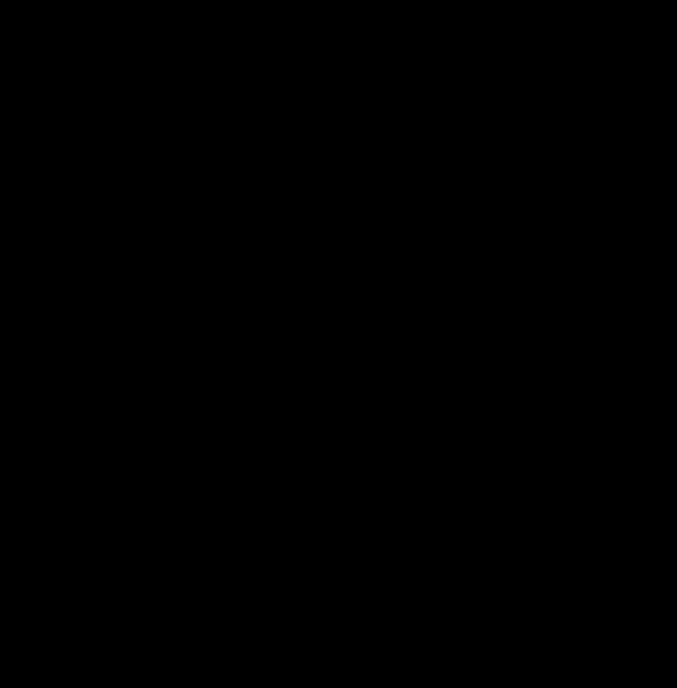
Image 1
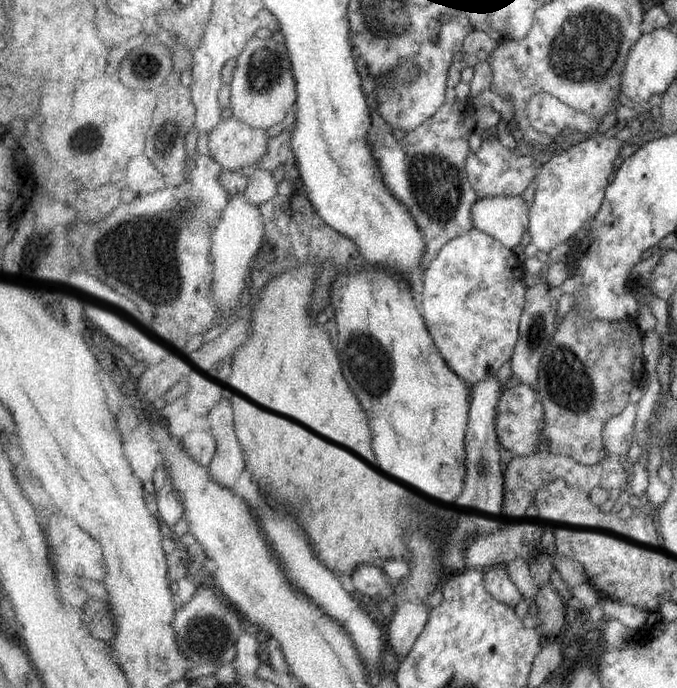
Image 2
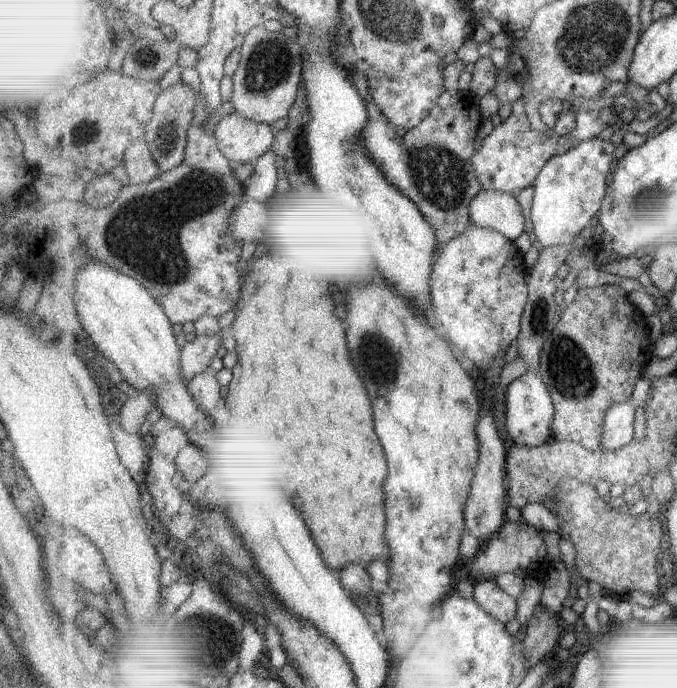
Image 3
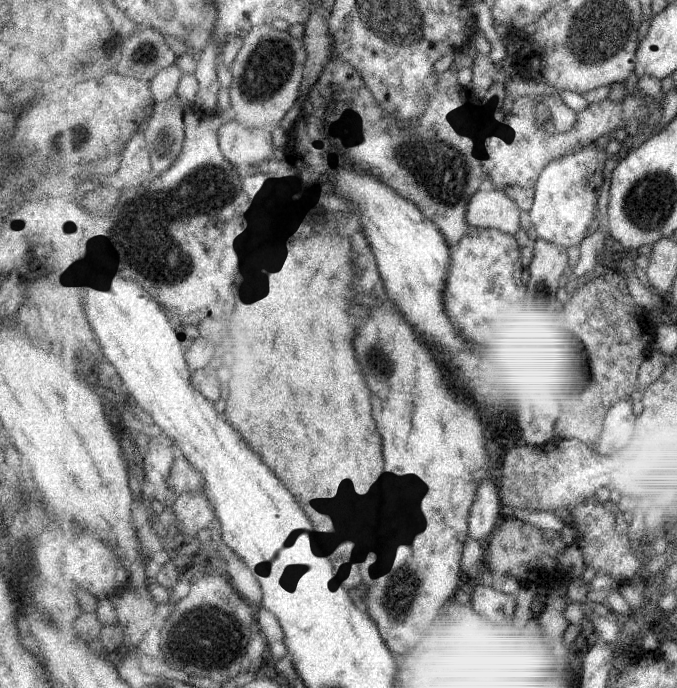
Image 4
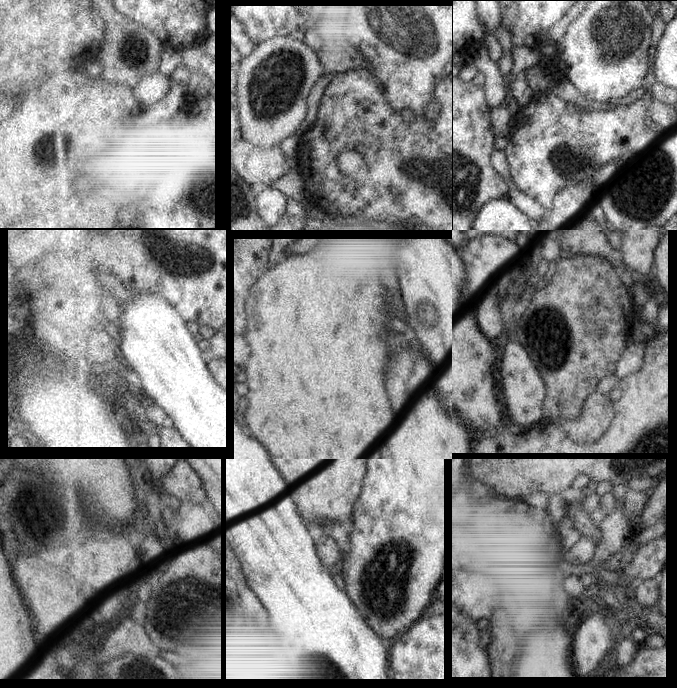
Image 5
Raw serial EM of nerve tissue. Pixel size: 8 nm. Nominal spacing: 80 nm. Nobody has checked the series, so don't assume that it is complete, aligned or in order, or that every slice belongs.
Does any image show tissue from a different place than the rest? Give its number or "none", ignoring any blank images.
none

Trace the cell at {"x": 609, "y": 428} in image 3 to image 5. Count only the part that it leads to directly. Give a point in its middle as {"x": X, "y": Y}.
{"x": 599, "y": 411}

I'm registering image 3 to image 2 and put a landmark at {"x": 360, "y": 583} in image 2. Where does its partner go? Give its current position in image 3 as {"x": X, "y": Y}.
{"x": 357, "y": 590}

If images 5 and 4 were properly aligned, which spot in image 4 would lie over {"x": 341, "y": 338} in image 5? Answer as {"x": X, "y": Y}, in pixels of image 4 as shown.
{"x": 322, "y": 317}

